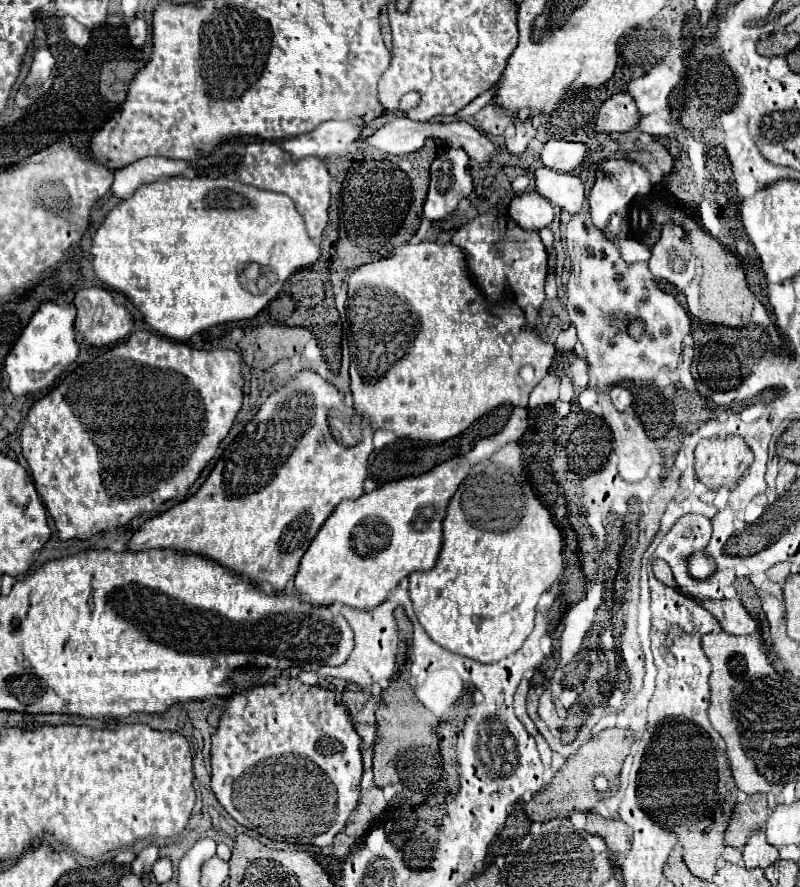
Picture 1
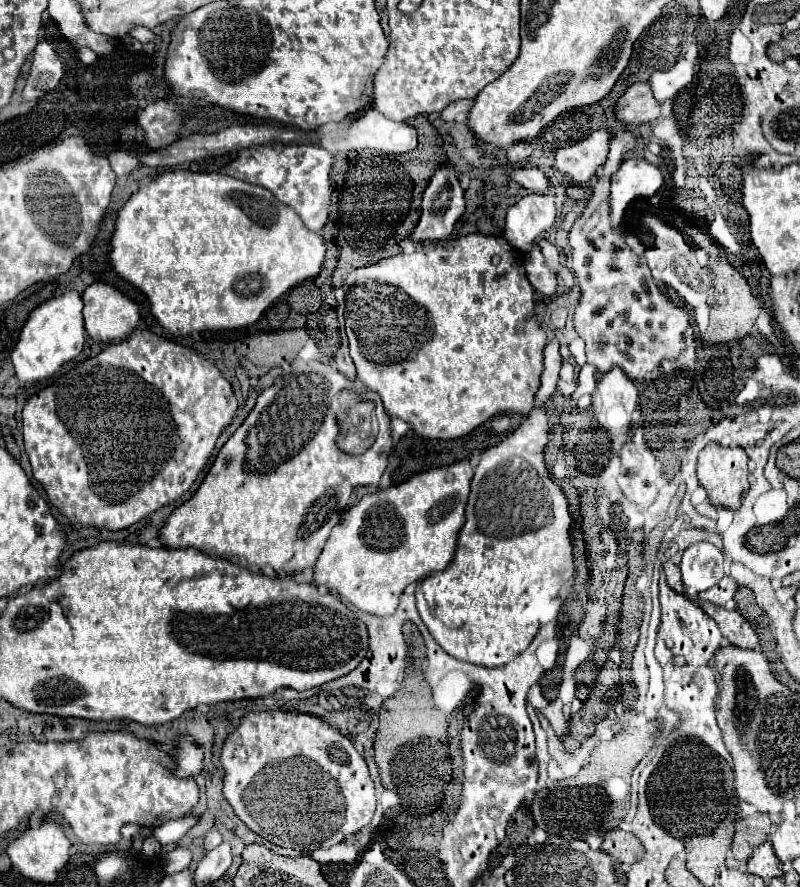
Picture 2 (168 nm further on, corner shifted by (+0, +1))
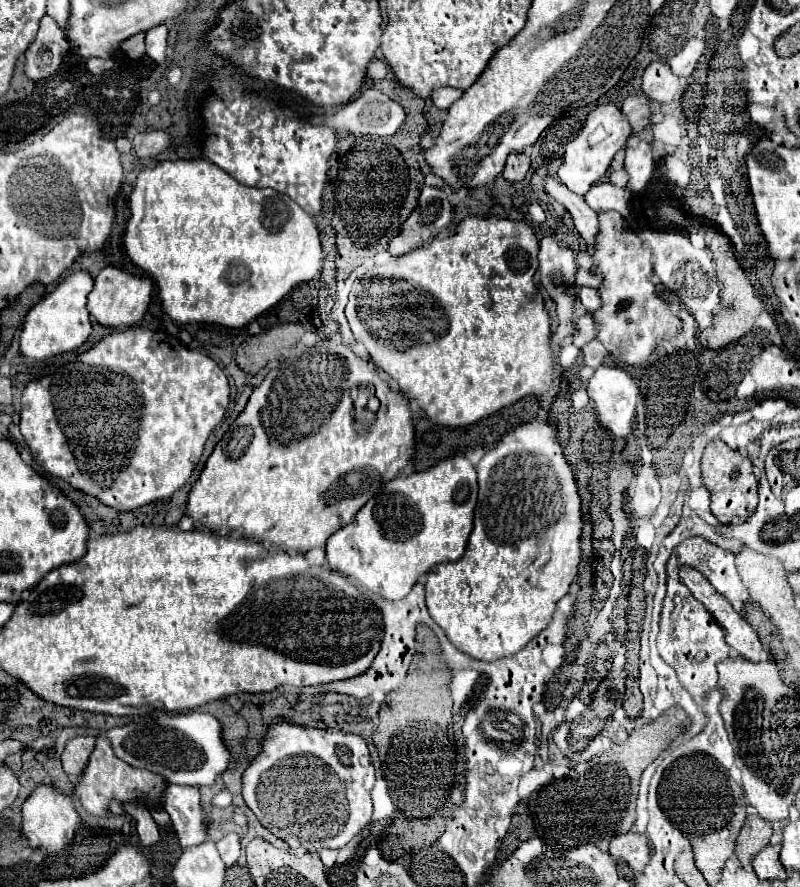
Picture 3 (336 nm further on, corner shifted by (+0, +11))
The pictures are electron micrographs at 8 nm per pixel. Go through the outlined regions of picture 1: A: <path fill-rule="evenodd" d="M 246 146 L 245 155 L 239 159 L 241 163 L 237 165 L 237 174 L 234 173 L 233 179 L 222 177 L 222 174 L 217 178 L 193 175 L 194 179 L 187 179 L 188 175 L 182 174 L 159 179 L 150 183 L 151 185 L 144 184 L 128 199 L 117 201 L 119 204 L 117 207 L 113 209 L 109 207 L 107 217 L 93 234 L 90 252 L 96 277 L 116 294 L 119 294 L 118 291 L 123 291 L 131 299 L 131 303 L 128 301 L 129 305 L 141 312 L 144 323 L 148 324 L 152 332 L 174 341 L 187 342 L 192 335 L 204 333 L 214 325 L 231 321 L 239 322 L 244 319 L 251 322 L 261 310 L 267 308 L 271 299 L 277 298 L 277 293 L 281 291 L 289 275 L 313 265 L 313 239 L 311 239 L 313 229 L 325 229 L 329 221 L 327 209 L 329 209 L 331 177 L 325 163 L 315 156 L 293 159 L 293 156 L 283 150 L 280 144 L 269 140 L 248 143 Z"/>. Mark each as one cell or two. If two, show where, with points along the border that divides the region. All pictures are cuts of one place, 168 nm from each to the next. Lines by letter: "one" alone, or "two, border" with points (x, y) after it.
A: two, border (234, 176), (261, 189), (286, 194), (303, 219), (305, 230), (310, 237)

